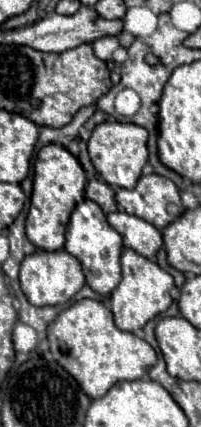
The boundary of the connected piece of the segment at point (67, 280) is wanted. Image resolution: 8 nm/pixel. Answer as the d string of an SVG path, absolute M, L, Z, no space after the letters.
M66 250L56 252L34 252L28 254L20 264L20 286L26 294L28 302L34 306L52 306L68 302L82 286L84 286L84 274L80 268L80 262L70 256Z

